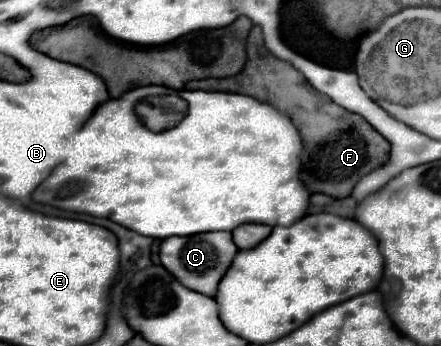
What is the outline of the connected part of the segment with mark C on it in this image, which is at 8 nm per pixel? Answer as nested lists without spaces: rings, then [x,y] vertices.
[[[204,232],[202,236],[170,236],[170,240],[162,240],[160,244],[160,262],[186,288],[206,296],[214,296],[218,282],[222,280],[236,252],[238,248],[232,240],[232,232]]]

